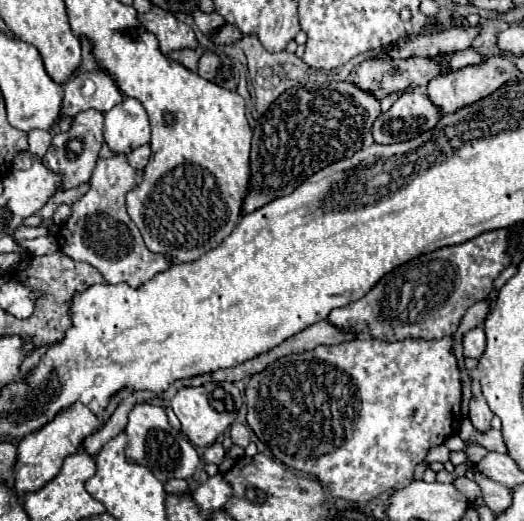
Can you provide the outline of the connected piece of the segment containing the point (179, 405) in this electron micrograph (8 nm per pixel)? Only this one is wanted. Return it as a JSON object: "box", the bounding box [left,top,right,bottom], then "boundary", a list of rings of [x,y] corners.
{"box":[171,387,237,447],"boundary":[[[205,387],[179,389],[171,399],[171,409],[181,421],[181,431],[195,447],[213,445],[237,415],[235,411],[215,411],[209,403],[209,393]]]}

